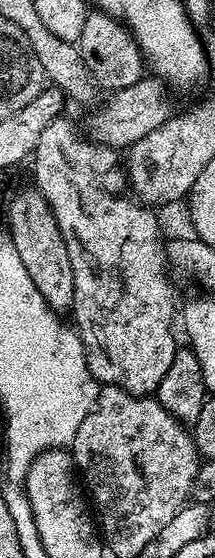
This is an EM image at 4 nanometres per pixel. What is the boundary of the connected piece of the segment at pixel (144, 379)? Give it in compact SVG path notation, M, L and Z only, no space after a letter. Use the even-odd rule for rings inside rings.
M60 116L49 123L47 128L44 128L43 134L39 137L38 146L34 148L31 155L31 163L33 162L33 178L37 181L34 182L36 189L41 191L47 204L53 209L53 215L59 224L59 232L67 244L67 253L71 255L71 272L75 272L75 296L71 311L71 317L74 320L72 319L72 321L75 323L77 335L81 337L81 343L85 349L87 368L98 384L101 386L118 386L132 394L149 396L156 391L159 380L163 380L163 375L167 373L167 368L171 368L171 360L175 360L175 352L179 348L179 342L173 339L173 286L169 283L168 276L165 275L167 259L165 246L163 241L161 242L161 226L157 223L156 216L152 214L154 211L148 205L142 204L132 197L130 197L131 199L120 198L119 195L112 194L107 187L101 186L101 177L111 173L117 166L118 151L112 146L100 146L98 142L92 142L79 129L78 123L76 126L75 123L68 122L66 118Z

